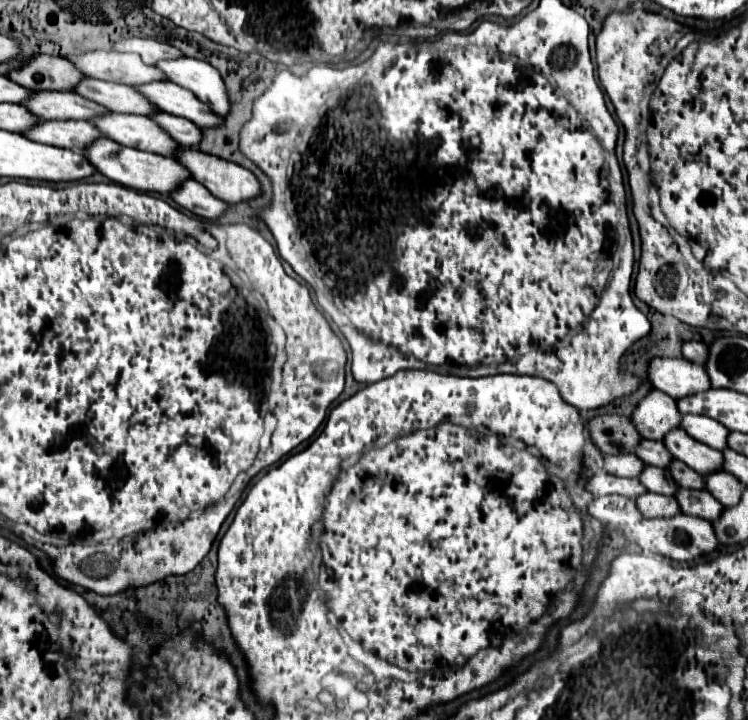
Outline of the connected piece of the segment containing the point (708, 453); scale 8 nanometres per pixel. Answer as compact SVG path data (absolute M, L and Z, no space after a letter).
M682 428L670 430L666 434L666 438L662 438L662 442L676 460L684 460L686 466L690 466L692 470L696 470L702 476L722 468L724 460L722 460L720 450L700 444L698 440L690 438Z

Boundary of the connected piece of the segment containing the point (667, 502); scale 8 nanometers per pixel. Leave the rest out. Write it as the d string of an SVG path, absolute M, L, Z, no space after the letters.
M646 492L636 496L636 508L644 518L666 518L680 512L680 506L676 506L674 496L662 496L654 492Z

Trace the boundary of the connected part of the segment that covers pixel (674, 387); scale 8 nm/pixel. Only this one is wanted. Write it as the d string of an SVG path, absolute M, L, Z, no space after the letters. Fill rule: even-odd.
M650 358L646 372L650 384L674 400L710 388L704 366L688 362L686 358Z

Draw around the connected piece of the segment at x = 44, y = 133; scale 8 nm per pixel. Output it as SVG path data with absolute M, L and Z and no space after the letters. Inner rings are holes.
M38 120L36 126L24 130L22 134L28 140L76 152L82 152L82 146L88 146L92 140L100 138L100 132L90 122L84 120L72 120L72 122Z

